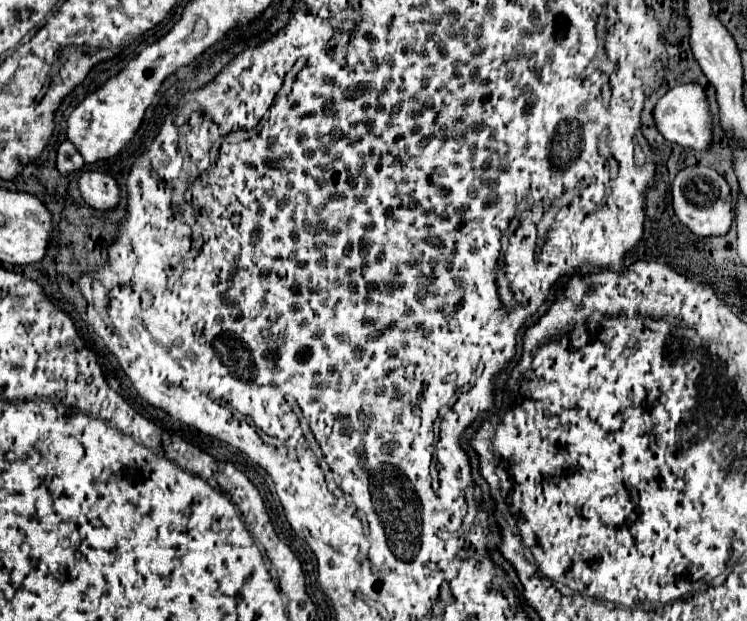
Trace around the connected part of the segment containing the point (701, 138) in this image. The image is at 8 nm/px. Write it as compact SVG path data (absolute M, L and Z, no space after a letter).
M680 84L680 86L674 86L670 92L666 92L654 108L654 120L656 120L660 134L666 140L680 144L684 148L702 152L702 150L710 150L710 146L714 142L708 94L700 84Z

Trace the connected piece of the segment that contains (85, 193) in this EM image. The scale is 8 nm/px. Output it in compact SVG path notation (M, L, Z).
M84 172L78 180L78 190L84 202L98 210L114 208L120 198L116 180L100 172Z

